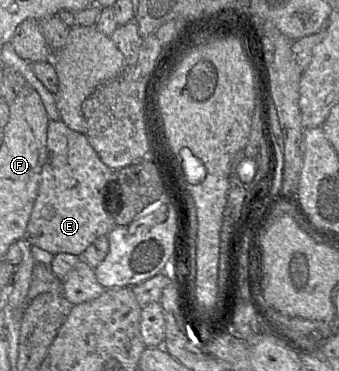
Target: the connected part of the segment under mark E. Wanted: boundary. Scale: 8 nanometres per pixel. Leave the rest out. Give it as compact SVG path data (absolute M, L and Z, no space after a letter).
M50 120L47 127L46 161L40 175L37 196L27 223L24 238L51 254L68 253L79 256L99 236L107 235L115 227L114 219L105 211L108 199L118 204L117 188L107 182L113 179L113 170L107 167L89 144L86 136L68 128L62 120Z

